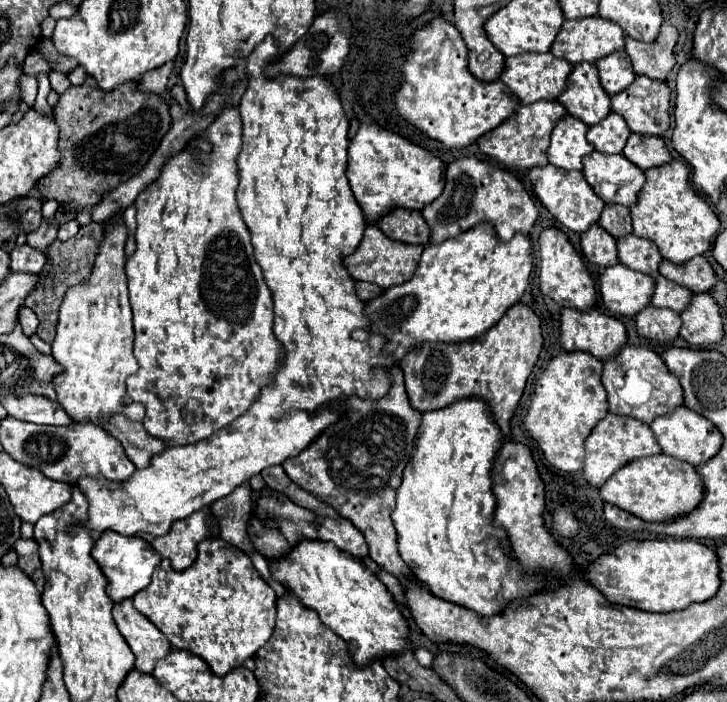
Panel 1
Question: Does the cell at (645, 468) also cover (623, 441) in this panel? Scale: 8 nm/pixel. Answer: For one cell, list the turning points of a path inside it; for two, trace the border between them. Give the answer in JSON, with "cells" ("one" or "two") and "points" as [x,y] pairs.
{"cells":"two","points":[[615,475],[622,467],[627,466],[628,463],[631,463],[632,461],[641,458],[648,458],[652,455],[659,455],[661,452]]}

